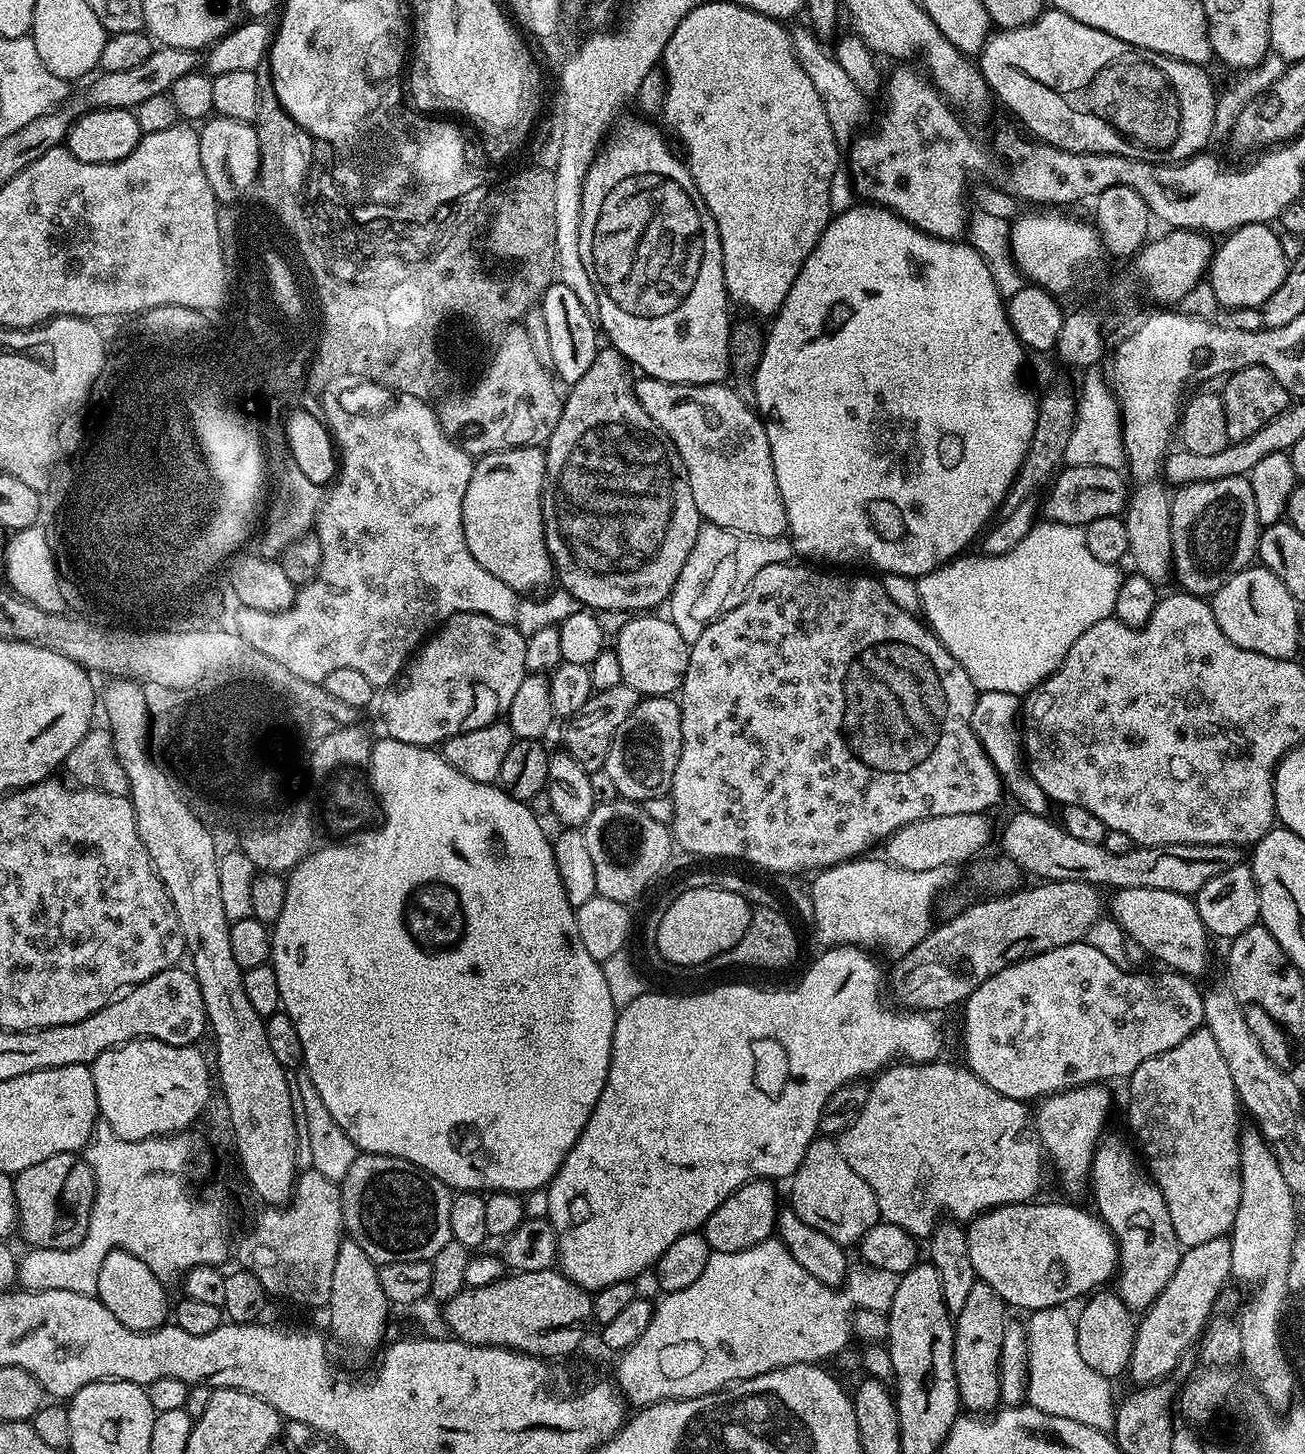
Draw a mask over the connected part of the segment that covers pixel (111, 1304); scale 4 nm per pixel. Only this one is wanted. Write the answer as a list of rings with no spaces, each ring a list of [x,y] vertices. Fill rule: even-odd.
[[[121,1248],[114,1249],[102,1262],[102,1270],[98,1270],[96,1279],[96,1296],[130,1330],[149,1332],[165,1323],[167,1314],[170,1312],[170,1300],[166,1293],[166,1285],[142,1262],[142,1258],[134,1258]]]

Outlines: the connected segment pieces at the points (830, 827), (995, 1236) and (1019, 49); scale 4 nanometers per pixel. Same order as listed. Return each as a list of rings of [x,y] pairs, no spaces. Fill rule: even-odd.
[[[789,562],[786,564],[771,564],[763,570],[758,570],[758,574],[754,574],[752,584],[748,587],[743,602],[734,610],[730,610],[725,616],[719,616],[714,623],[706,626],[706,630],[702,630],[702,634],[696,640],[691,641],[688,650],[688,665],[686,666],[686,674],[684,681],[678,693],[678,703],[680,706],[680,717],[682,718],[682,754],[678,766],[674,770],[674,778],[672,779],[672,787],[670,789],[670,797],[673,802],[673,820],[670,825],[670,831],[673,841],[677,845],[680,844],[688,852],[693,852],[696,856],[725,856],[728,860],[744,860],[748,859],[750,863],[757,864],[760,868],[769,868],[772,872],[780,872],[779,874],[796,874],[800,868],[812,868],[811,870],[819,870],[821,868],[829,868],[835,864],[842,864],[845,860],[860,858],[865,855],[867,848],[879,845],[897,832],[902,826],[906,826],[915,820],[922,818],[930,818],[931,816],[941,816],[942,814],[974,814],[975,812],[987,813],[988,808],[992,808],[1000,800],[1000,792],[1002,796],[1002,781],[998,770],[990,762],[990,758],[984,753],[984,747],[980,744],[976,733],[972,731],[972,721],[970,719],[974,706],[976,705],[976,697],[978,695],[976,687],[972,685],[970,674],[966,674],[966,670],[957,660],[950,654],[950,650],[946,650],[946,646],[936,633],[928,627],[923,619],[915,620],[913,614],[907,608],[900,608],[891,598],[889,589],[883,588],[876,580],[871,580],[868,576],[839,576],[836,570],[824,570],[828,572],[819,572],[819,567],[809,566],[807,563],[796,564],[797,562]]]
[[[1036,1203],[991,1208],[966,1228],[970,1262],[974,1262],[977,1277],[994,1286],[1005,1305],[1028,1308],[1029,1313],[1087,1297],[1117,1275],[1120,1262],[1112,1231],[1099,1215],[1076,1204]]]
[[[1049,7],[1041,12],[1040,17],[1032,24],[1021,28],[1005,28],[996,30],[984,43],[984,48],[978,54],[978,67],[988,84],[988,91],[996,96],[1029,128],[1037,141],[1053,144],[1056,148],[1070,150],[1071,152],[1101,152],[1102,154],[1122,154],[1126,158],[1138,158],[1155,164],[1177,164],[1179,160],[1189,160],[1192,156],[1203,153],[1208,144],[1208,139],[1214,136],[1215,127],[1215,97],[1212,90],[1212,80],[1204,73],[1205,69],[1199,64],[1182,62],[1172,56],[1163,56],[1150,50],[1142,50],[1122,42],[1122,38],[1114,38],[1102,30],[1094,30],[1094,26],[1086,26],[1070,14],[1060,12],[1057,8]]]

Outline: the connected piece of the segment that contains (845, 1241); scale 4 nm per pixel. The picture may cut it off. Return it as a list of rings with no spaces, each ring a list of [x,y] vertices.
[[[817,1138],[810,1142],[798,1170],[790,1177],[791,1184],[791,1211],[796,1212],[798,1218],[802,1218],[802,1222],[814,1226],[814,1230],[822,1230],[822,1234],[826,1234],[826,1238],[834,1238],[834,1242],[845,1246],[855,1245],[880,1220],[874,1190],[870,1190],[870,1186],[866,1186],[866,1182],[862,1182],[862,1178],[858,1178],[858,1174],[854,1174],[850,1162],[846,1162],[846,1158],[842,1158],[842,1150],[835,1139]]]

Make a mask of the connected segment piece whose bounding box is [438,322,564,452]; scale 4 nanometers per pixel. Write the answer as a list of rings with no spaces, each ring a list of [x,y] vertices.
[[[523,323],[508,326],[504,348],[496,352],[496,360],[486,360],[483,367],[484,372],[482,368],[470,387],[470,394],[456,396],[448,408],[439,412],[440,425],[445,432],[457,434],[463,428],[476,427],[480,431],[480,444],[488,452],[547,445],[550,434],[554,434],[554,426],[558,426],[564,400],[562,392],[556,389],[553,373],[537,361]]]

